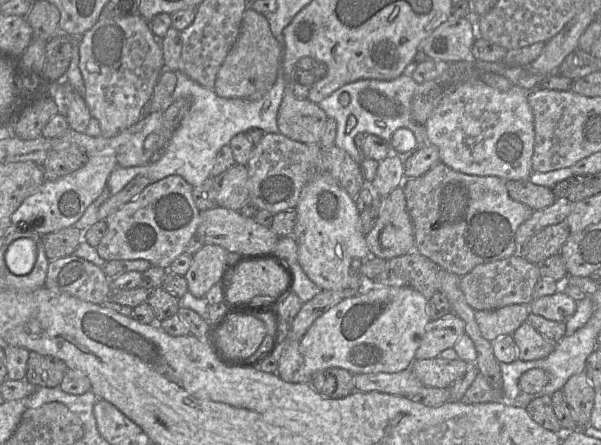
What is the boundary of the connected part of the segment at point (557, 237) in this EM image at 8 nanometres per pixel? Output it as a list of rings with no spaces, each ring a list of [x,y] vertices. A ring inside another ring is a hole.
[[[566,221],[550,225],[534,234],[517,254],[530,263],[539,264],[547,258],[559,254],[570,235]]]

